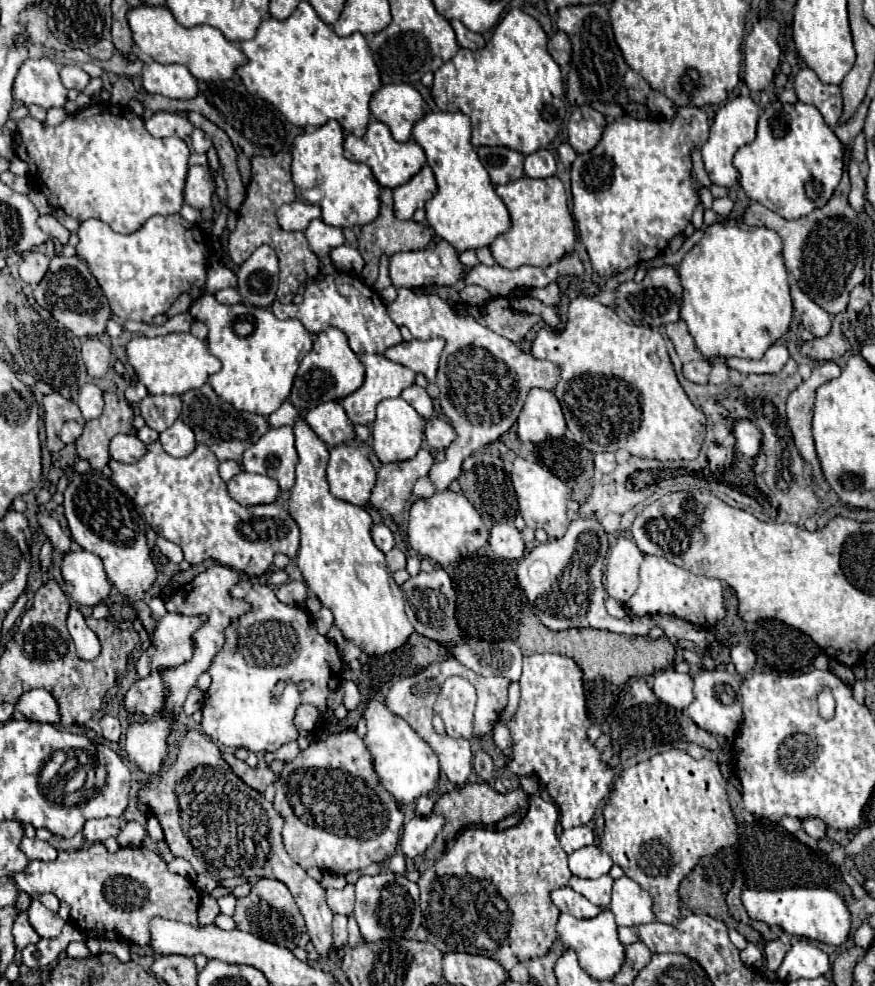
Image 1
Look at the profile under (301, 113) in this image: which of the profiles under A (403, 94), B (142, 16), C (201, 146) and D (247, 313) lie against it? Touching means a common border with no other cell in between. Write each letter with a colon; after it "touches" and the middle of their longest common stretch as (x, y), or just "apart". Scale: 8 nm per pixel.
A: touches (371, 99)
B: touches (245, 58)
C: apart
D: apart

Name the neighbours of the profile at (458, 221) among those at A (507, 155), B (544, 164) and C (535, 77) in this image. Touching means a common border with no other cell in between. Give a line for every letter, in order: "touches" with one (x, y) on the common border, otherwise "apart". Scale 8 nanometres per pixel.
A: touches (484, 167)
B: apart
C: touches (467, 116)

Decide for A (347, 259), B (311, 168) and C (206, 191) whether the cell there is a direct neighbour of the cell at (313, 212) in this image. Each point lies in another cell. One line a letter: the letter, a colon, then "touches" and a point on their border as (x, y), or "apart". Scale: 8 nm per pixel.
A: apart
B: touches (312, 203)
C: apart

